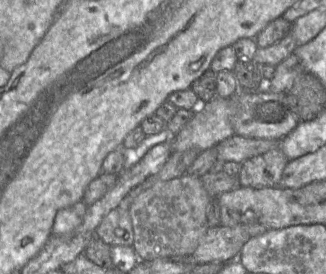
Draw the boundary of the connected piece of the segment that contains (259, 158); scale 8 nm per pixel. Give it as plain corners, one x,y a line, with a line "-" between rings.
279,147
249,158
240,164
238,184
252,188
277,187
288,161

